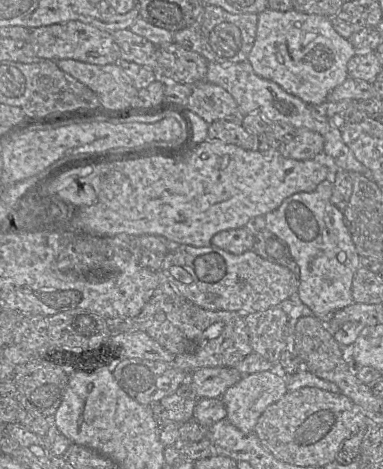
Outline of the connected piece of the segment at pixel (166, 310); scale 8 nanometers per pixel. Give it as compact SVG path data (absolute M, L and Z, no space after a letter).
M161 269L158 272L159 284L138 316L128 318L125 322L121 321L123 319L106 319L112 335L115 332L126 331L143 331L147 333L159 345L172 354L172 364L187 374L206 367L235 367L237 363L253 352L245 322L246 314L232 311L211 311L198 307L188 301L174 288L163 275Z

